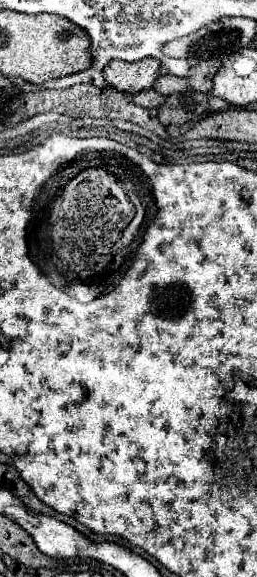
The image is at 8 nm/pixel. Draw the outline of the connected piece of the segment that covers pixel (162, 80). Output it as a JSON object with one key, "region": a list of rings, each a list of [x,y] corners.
{"region":[[[161,74],[155,80],[153,88],[157,92],[161,92],[163,96],[169,96],[173,92],[183,92],[187,88],[187,82],[185,82],[185,78],[177,78],[177,76],[171,76],[171,74]]]}

